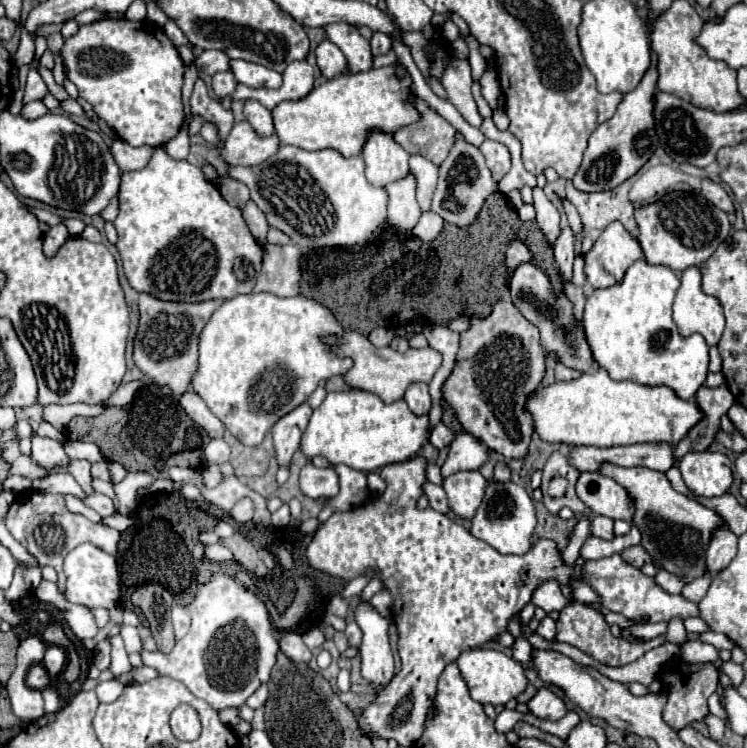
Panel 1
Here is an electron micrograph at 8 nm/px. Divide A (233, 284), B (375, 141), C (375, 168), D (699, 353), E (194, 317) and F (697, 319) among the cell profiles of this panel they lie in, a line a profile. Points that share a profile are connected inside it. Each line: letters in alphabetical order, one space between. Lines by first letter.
A
B C
D
E
F

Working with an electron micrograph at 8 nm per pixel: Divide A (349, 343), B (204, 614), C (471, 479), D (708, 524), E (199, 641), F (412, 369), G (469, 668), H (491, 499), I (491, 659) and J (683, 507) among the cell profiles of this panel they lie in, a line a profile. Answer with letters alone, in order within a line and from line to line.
A F
B E
C
D J
G I
H

